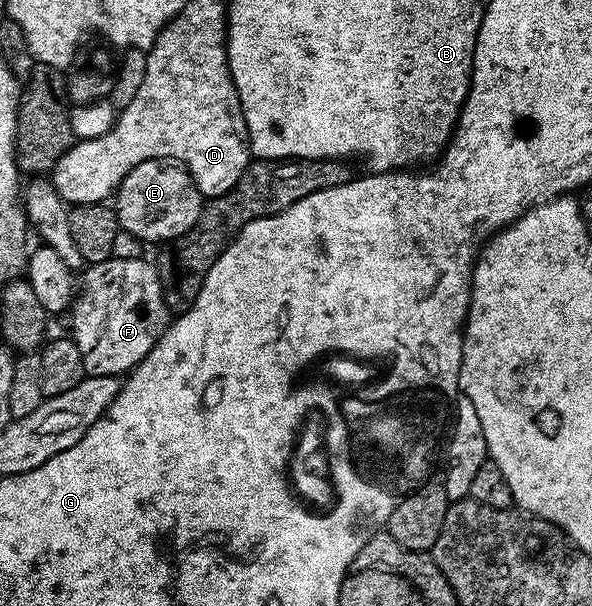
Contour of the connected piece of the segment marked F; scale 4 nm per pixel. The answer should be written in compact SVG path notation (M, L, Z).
M112 257L83 270L84 290L79 290L71 306L70 336L82 351L82 363L87 376L120 377L136 365L158 343L170 324L157 266L148 259L118 259Z

